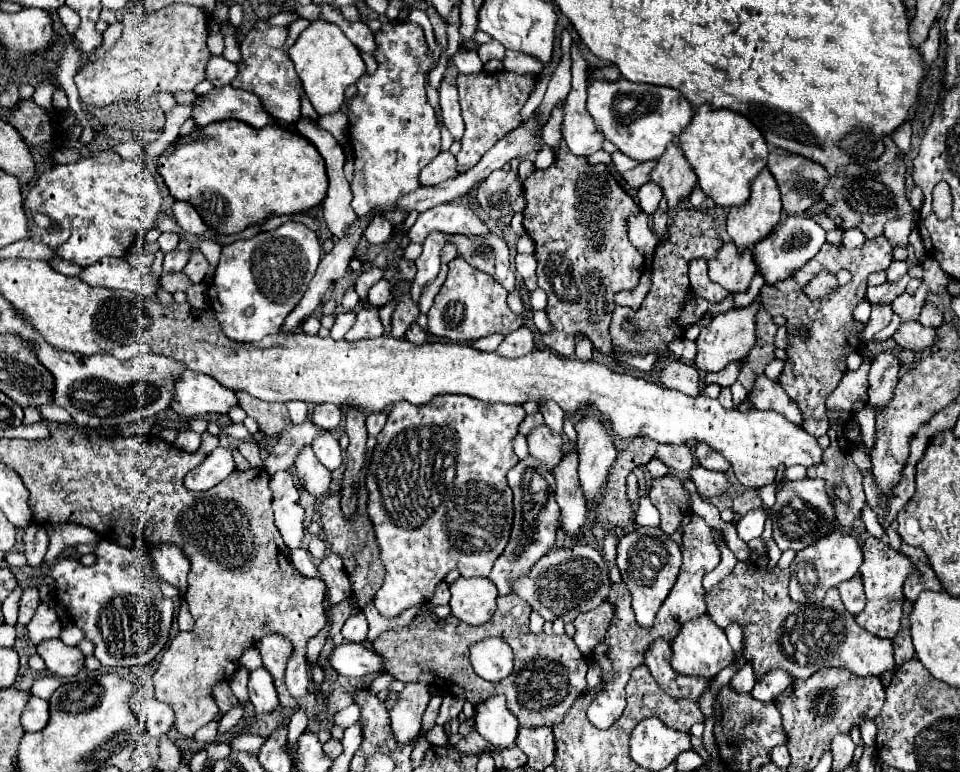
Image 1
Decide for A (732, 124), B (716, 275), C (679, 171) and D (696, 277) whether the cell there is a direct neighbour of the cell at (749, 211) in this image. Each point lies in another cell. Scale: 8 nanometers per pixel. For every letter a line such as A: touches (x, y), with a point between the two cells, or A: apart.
A: touches (750, 191)
B: touches (737, 248)
C: apart
D: apart

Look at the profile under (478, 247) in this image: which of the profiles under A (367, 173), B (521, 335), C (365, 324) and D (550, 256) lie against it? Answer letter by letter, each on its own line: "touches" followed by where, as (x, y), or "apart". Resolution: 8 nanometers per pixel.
A: apart
B: apart
C: apart
D: apart

